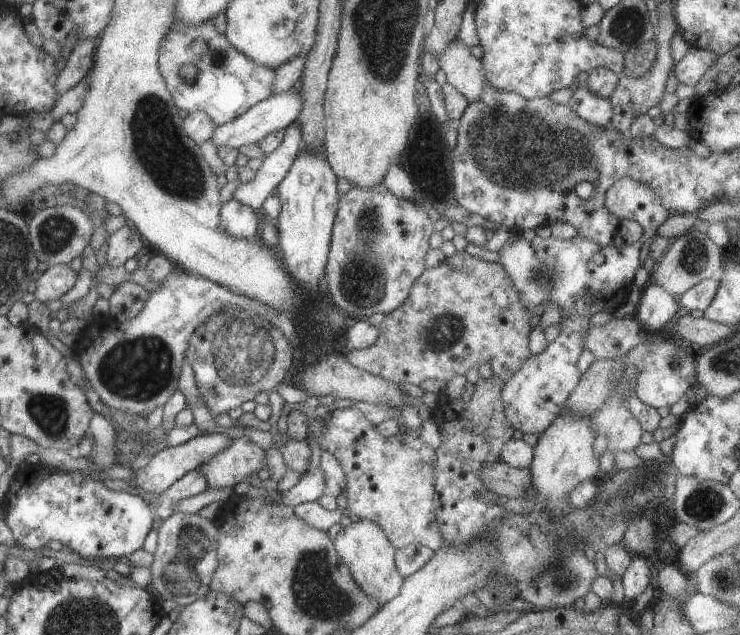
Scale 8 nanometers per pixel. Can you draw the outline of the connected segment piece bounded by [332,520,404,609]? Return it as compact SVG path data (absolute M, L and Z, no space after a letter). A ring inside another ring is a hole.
M359 520L349 524L347 528L335 528L332 537L338 557L347 565L353 582L379 604L379 609L399 594L404 577L397 572L395 566L396 549L390 545L385 533L377 524L369 520Z

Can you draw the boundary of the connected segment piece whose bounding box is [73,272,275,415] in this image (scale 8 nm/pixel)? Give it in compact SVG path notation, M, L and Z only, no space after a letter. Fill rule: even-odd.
M170 272L161 282L157 292L149 293L149 298L137 316L125 320L125 322L117 322L110 315L101 319L93 317L77 335L73 348L76 353L75 359L80 364L84 378L88 380L90 387L101 398L101 402L111 409L142 415L145 412L150 413L157 406L163 406L178 388L177 380L180 376L180 368L193 330L199 324L203 324L209 316L213 316L221 310L243 310L243 312L261 316L268 321L271 321L271 316L275 316L274 310L271 310L269 306L265 306L257 300L251 300L251 298L245 298L242 294L235 294L226 287L199 275L188 272L184 274Z

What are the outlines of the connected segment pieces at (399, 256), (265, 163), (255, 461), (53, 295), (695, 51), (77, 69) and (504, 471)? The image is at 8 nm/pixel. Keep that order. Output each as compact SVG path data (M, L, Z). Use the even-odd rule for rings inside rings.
M377 184L373 188L359 188L351 187L345 194L340 194L337 202L337 212L333 220L333 226L331 230L329 252L327 252L327 262L325 262L325 280L327 280L327 288L330 294L331 302L339 308L342 312L345 312L347 316L352 320L366 319L373 314L389 314L391 310L395 310L397 306L407 298L409 294L409 288L417 280L417 276L425 270L424 263L425 252L429 250L429 236L433 232L433 223L427 217L427 211L423 210L421 206L417 206L417 203L411 199L400 199L393 196L384 184Z
M297 122L287 125L283 132L285 134L283 134L279 148L262 158L252 180L238 183L232 195L233 200L259 212L262 202L271 195L271 190L275 189L283 180L283 176L287 174L295 156L304 146Z
M243 435L231 440L225 450L201 462L195 470L205 476L207 486L219 489L235 486L238 479L245 479L260 468L267 468L264 450Z
M68 264L48 266L37 279L33 296L42 303L59 299L73 286L75 280L77 273L71 270Z
M691 44L673 68L678 84L697 87L707 69L717 60L717 55L713 51L697 48Z
M83 38L76 42L66 59L65 67L59 71L59 76L55 80L57 95L62 95L65 90L75 86L91 70L96 41L95 38Z
M501 461L483 466L479 470L479 478L489 492L493 492L496 496L505 496L505 498L525 496L525 490L531 484L529 469L511 468Z

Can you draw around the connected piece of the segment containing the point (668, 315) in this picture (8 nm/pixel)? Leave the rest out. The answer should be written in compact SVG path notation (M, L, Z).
M648 281L641 289L634 316L643 330L659 331L675 318L678 310L679 304L665 288Z

